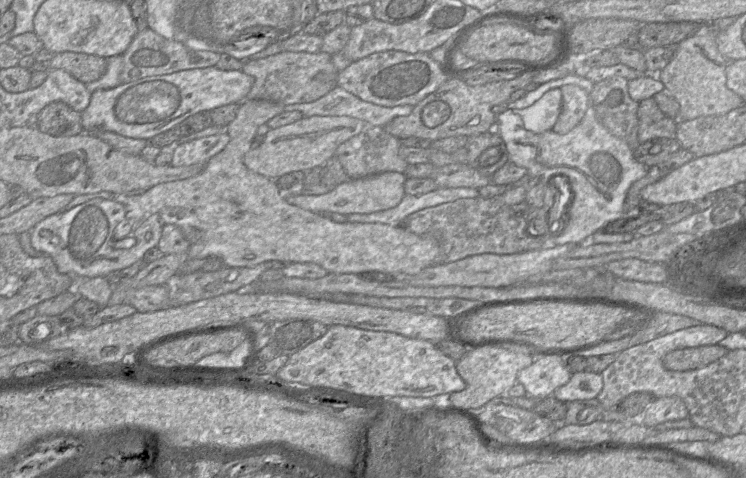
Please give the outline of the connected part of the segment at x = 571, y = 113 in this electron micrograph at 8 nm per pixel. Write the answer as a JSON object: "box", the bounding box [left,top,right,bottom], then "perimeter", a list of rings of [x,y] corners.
{"box":[552,84,589,134],"perimeter":[[[568,84],[560,89],[562,107],[552,130],[558,134],[566,134],[583,119],[589,105],[589,94],[577,85]]]}

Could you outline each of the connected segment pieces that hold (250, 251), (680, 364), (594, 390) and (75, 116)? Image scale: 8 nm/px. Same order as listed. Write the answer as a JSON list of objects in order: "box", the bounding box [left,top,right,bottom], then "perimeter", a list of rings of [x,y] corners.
[{"box":[119,100,440,277],"perimeter":[[[244,100],[239,105],[236,118],[226,127],[226,132],[230,138],[229,143],[221,152],[209,160],[201,172],[187,179],[155,185],[142,193],[134,193],[125,197],[119,197],[124,199],[127,211],[140,210],[144,212],[145,217],[151,214],[158,214],[163,224],[174,224],[182,230],[184,236],[190,243],[190,249],[188,251],[190,258],[217,257],[223,261],[226,267],[254,267],[263,262],[276,260],[285,263],[315,263],[326,269],[329,273],[336,274],[362,275],[368,272],[381,272],[390,274],[394,277],[412,277],[421,272],[424,268],[439,262],[440,247],[436,240],[429,238],[428,236],[420,236],[412,233],[403,225],[392,226],[377,222],[337,223],[323,214],[314,213],[289,203],[288,200],[279,192],[273,179],[249,170],[243,162],[245,154],[253,147],[253,140],[257,134],[258,127],[262,124],[267,124],[273,117],[284,112],[285,105],[266,100]]]},{"box":[663,344,729,371],"perimeter":[[[719,344],[677,349],[663,358],[663,366],[670,371],[690,371],[703,368],[725,356],[729,351]]]},{"box":[553,371,602,402],"perimeter":[[[590,371],[576,372],[565,385],[554,391],[553,397],[561,402],[595,399],[602,388],[601,374]]]},{"box":[36,101,84,136],"perimeter":[[[61,101],[48,104],[37,114],[36,127],[51,136],[74,136],[84,132],[81,113]]]}]

